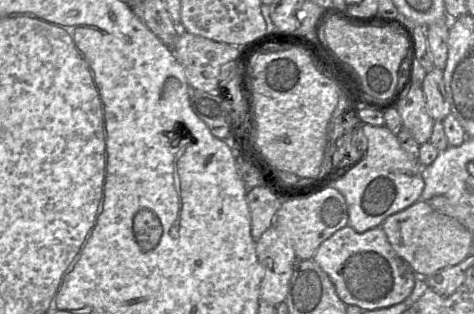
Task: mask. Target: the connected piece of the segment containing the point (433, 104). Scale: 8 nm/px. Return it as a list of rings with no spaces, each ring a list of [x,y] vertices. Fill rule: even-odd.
[[[435,67],[427,72],[421,88],[431,117],[435,121],[442,121],[451,113],[443,82],[443,70]]]

